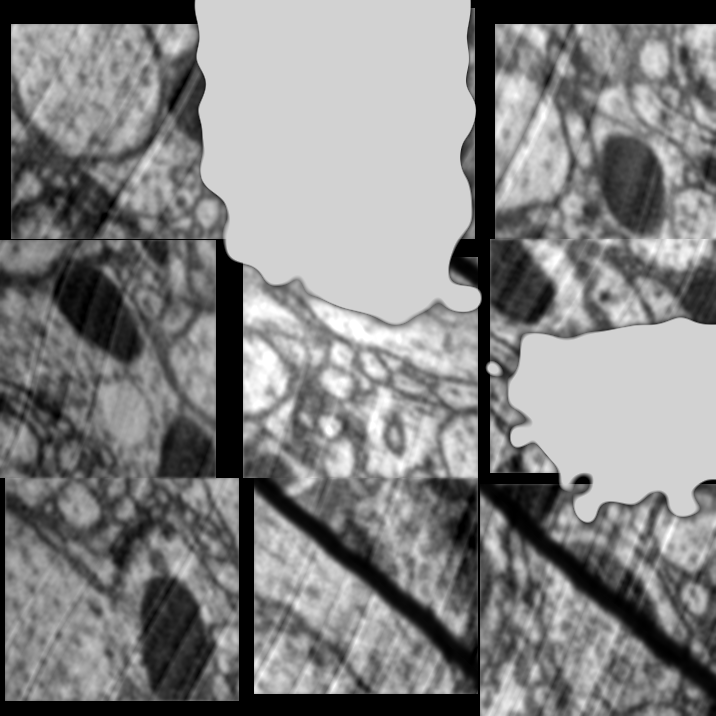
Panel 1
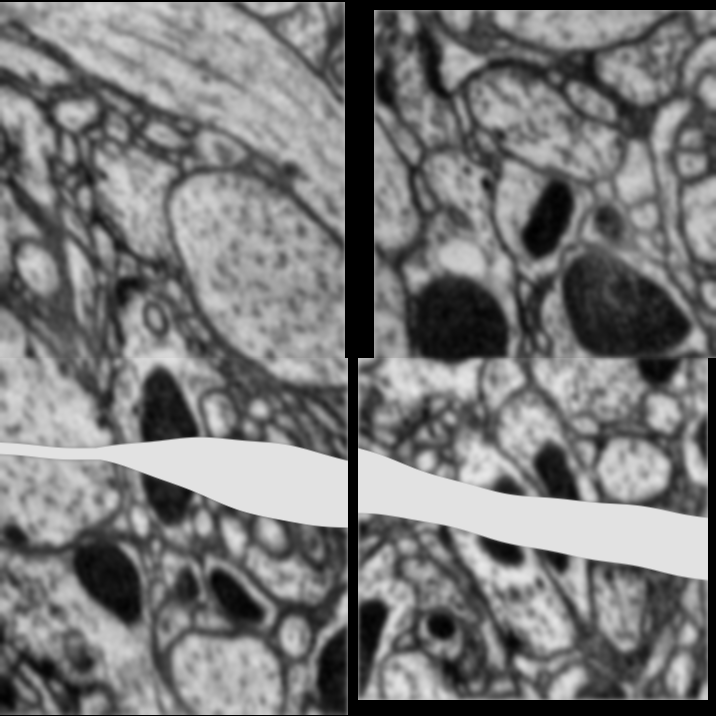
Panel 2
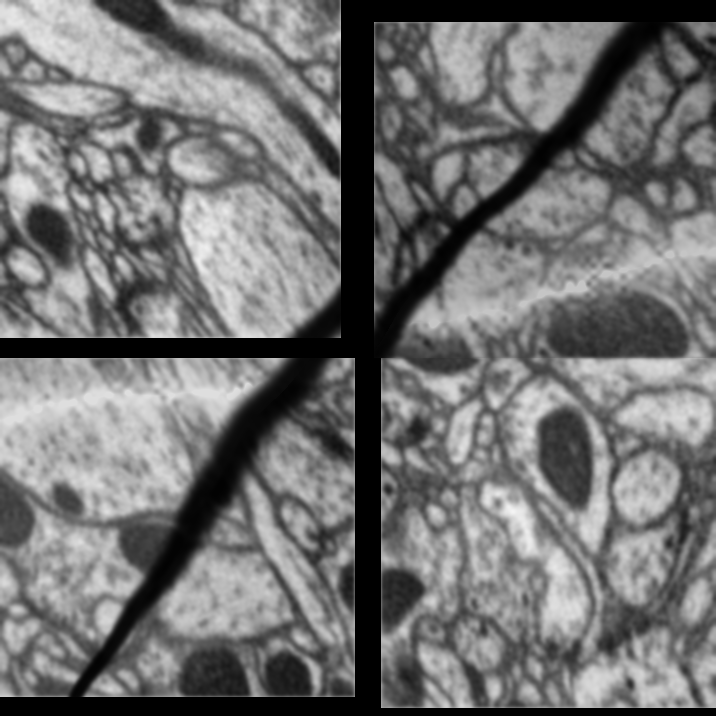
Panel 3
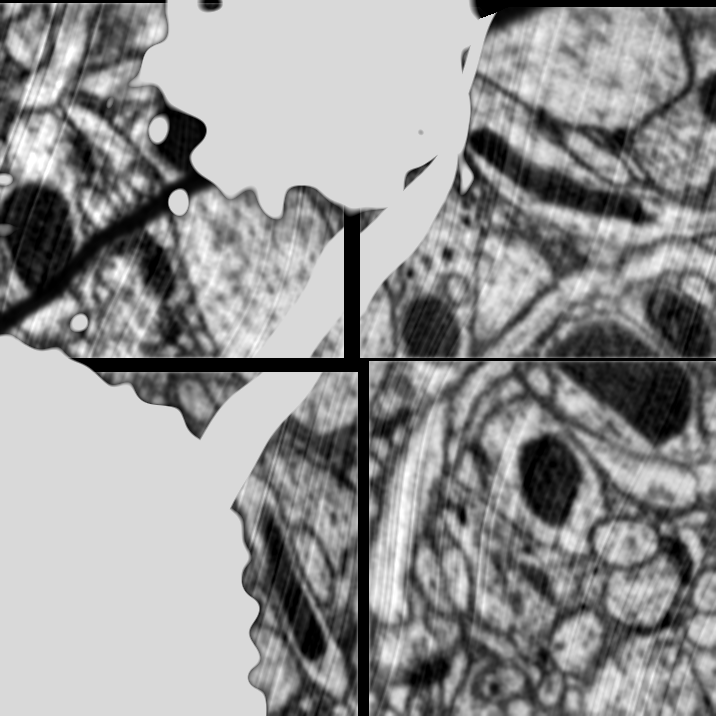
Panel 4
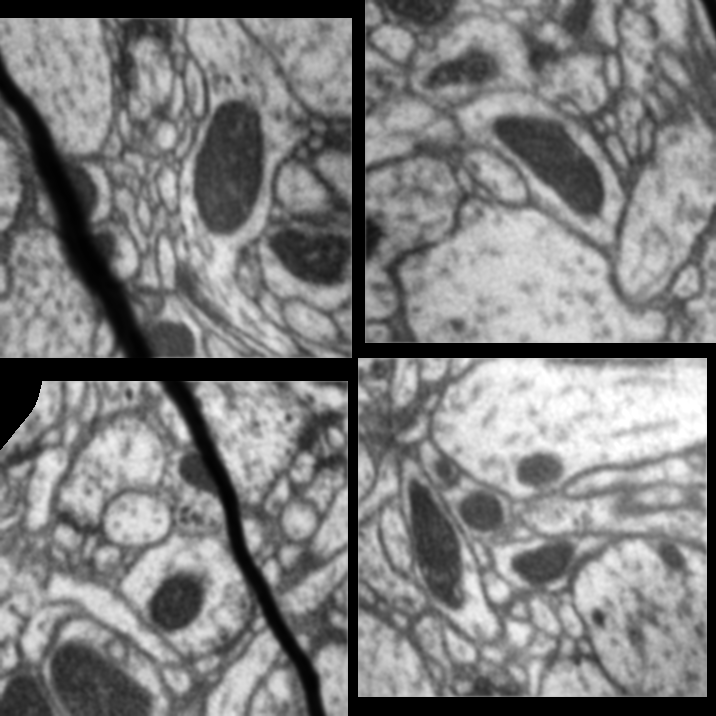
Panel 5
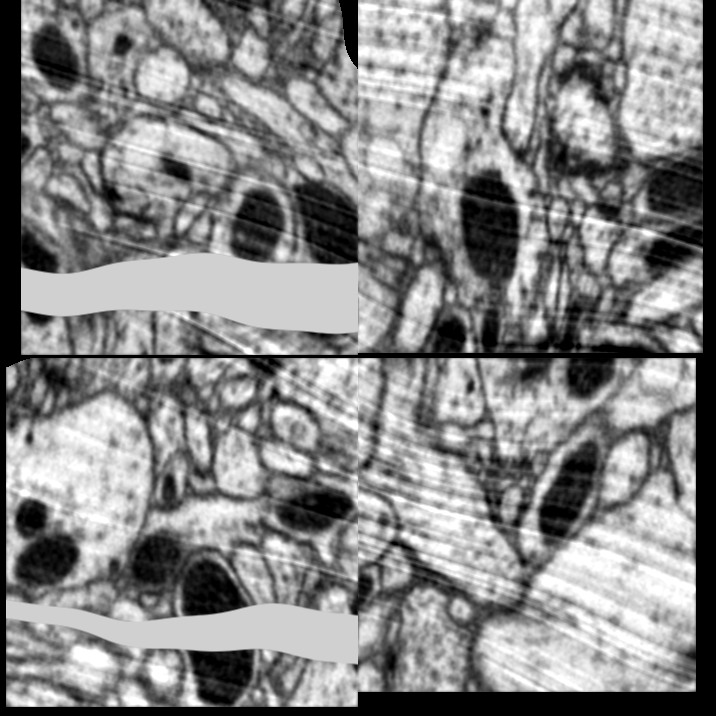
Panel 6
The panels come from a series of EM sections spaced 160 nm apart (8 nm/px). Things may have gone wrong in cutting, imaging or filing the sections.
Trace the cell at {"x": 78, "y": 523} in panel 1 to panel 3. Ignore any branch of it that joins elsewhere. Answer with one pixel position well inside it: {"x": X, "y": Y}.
{"x": 24, "y": 265}

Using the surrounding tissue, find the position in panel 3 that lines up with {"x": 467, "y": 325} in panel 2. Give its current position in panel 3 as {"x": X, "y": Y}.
{"x": 422, "y": 347}

